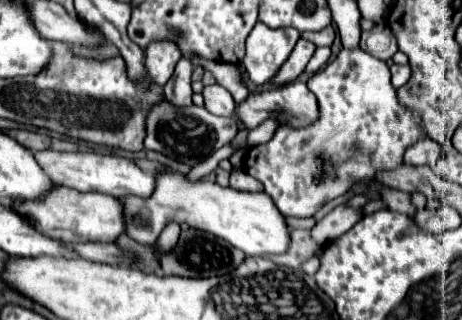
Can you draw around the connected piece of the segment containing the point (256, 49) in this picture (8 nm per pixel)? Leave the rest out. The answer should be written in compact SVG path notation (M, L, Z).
M258 21L246 39L246 55L242 59L248 79L254 85L268 83L300 37L300 32L292 27L270 29Z

